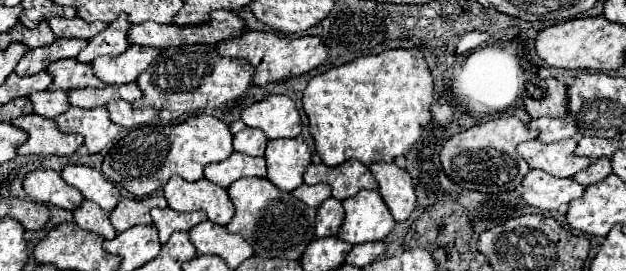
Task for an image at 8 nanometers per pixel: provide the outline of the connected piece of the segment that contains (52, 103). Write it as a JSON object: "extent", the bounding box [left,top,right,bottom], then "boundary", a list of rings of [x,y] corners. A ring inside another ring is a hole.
{"extent":[27,91,71,119],"boundary":[[[39,91],[27,95],[27,99],[33,103],[33,113],[47,119],[57,117],[71,107],[67,101],[67,91]]]}

